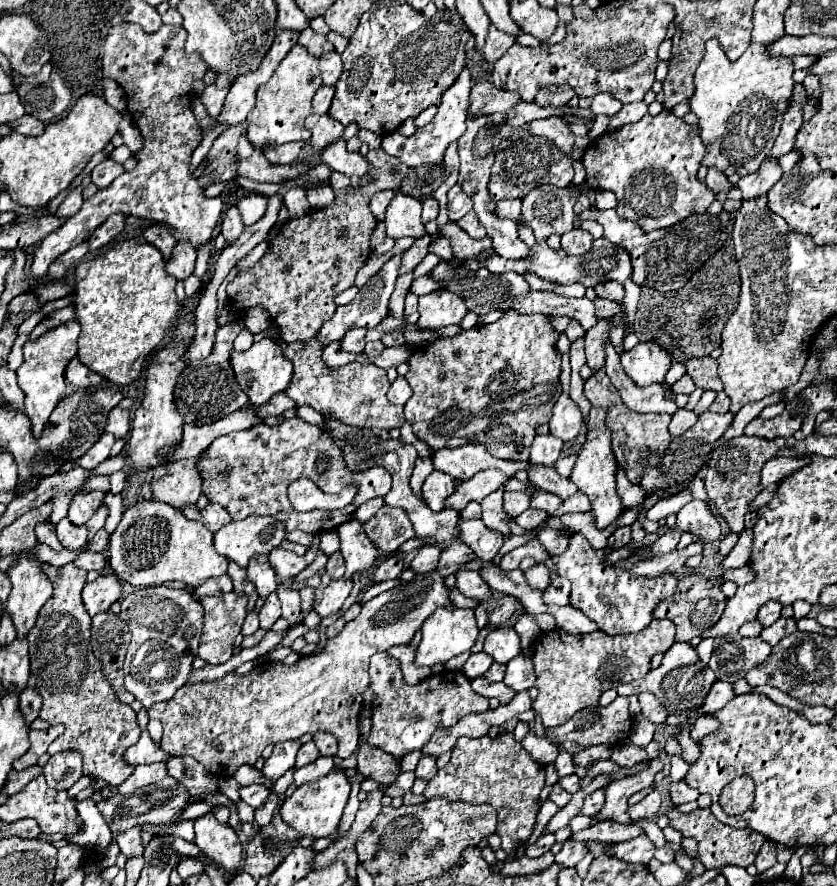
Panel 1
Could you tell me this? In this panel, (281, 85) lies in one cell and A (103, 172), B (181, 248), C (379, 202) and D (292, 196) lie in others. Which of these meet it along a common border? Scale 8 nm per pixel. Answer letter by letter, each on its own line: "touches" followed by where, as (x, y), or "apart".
A: apart
B: apart
C: apart
D: apart

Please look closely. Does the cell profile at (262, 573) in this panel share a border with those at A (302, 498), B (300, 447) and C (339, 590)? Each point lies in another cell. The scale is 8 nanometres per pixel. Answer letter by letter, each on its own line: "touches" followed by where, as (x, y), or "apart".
A: apart
B: apart
C: apart

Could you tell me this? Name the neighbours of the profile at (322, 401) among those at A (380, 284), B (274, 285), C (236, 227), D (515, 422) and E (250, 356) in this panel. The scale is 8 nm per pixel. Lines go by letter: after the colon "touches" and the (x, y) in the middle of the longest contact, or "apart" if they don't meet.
A: touches (321, 342)
B: touches (302, 340)
C: apart
D: touches (403, 413)
E: touches (292, 374)

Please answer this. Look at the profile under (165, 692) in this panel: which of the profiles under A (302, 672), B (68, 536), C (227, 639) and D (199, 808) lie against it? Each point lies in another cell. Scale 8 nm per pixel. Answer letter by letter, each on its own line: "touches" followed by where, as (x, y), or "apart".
A: touches (167, 700)
B: apart
C: touches (203, 622)
D: apart

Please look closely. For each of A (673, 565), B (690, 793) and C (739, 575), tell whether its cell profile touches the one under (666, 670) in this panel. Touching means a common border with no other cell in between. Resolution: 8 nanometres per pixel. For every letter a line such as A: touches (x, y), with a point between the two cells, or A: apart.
A: apart
B: apart
C: apart

